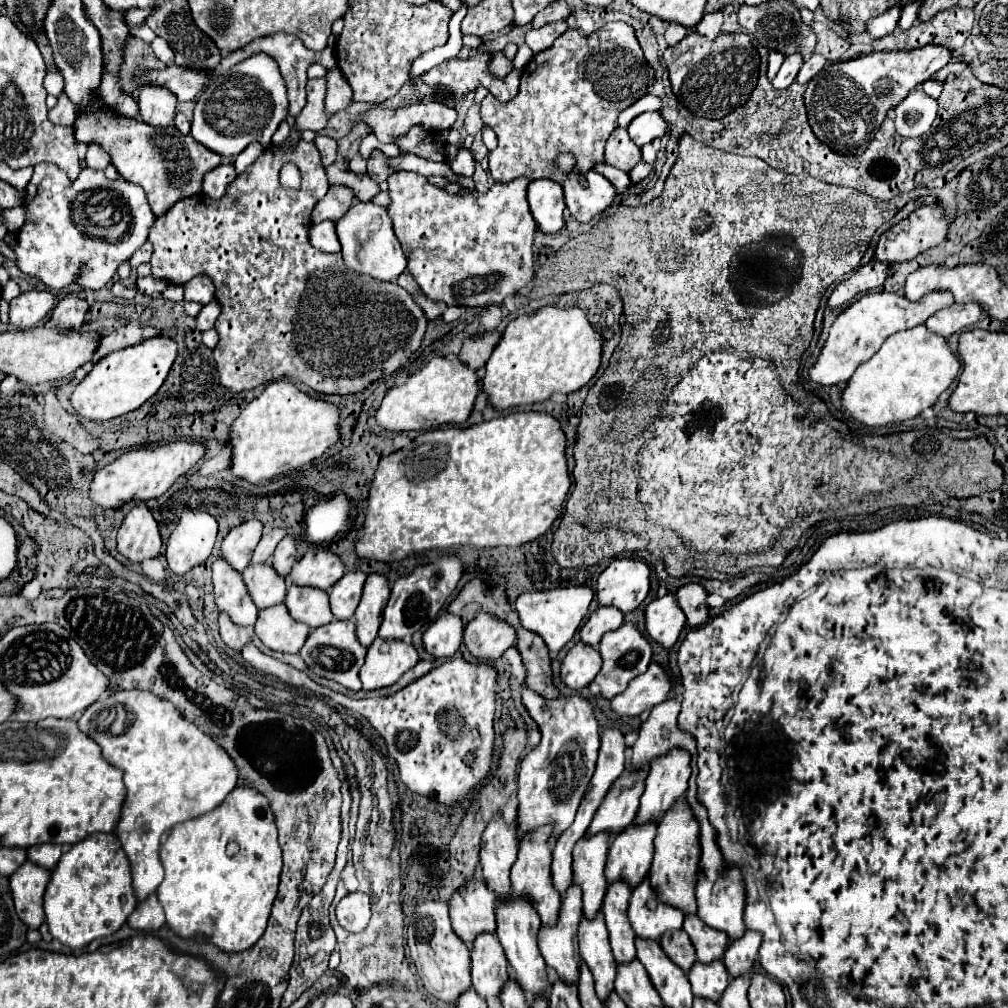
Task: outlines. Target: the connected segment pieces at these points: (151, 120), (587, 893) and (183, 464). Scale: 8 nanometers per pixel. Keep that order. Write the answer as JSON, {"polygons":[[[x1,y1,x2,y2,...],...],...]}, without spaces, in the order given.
{"polygons":[[[145,84,139,90,139,112,141,120,151,126,169,126,173,124,177,98,167,88]],[[601,832,591,838,583,836,573,850,575,866,573,882,583,888,583,914,587,918,593,918,597,914,607,890,605,862,609,840,611,840,609,832]],[[171,442,157,448,139,448,121,454,111,464,97,470,91,482,91,500,101,508,121,508,123,504,135,500,145,502,165,494,179,476,187,474,207,452,207,444,201,442]]]}

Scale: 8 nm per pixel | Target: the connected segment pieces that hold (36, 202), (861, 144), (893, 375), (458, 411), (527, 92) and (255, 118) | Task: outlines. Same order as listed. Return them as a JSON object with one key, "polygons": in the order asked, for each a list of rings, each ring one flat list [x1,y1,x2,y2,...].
{"polygons":[[[51,162,35,166,35,174,25,190,25,208,27,220,19,230,19,242,13,248,17,254,17,268,23,274,37,278,45,286,57,290,71,284,79,284,85,290,101,290,115,276,119,264,129,260,133,252,147,240,149,228,155,220,141,186,131,184,123,178,107,180,101,170,93,168,85,168,77,180,69,180,69,176]],[[925,46,911,52,873,52,855,60,831,64,827,70,821,70,805,90,807,118,815,136,833,152,849,152,853,144,857,144,859,150,867,150,887,112,947,62,951,62,951,52,947,48]],[[919,324,887,338,881,350,871,360,863,362,859,370,855,370,847,388,843,390,841,402,843,408,865,426,905,422,933,406,941,392,953,384,959,368,961,362,949,348,947,340,927,330,925,324]],[[433,358,419,372,411,374,401,386,393,386,383,398,375,418,387,430,429,430,445,424,463,424,481,392,479,376,473,368,463,364,459,358]],[[607,22,607,42,597,34,599,32,581,36,577,30,569,28,551,48,535,54,523,68,519,94,511,102,503,104,491,94,481,102,483,122,497,134,499,140,499,146,489,152,489,172,497,182,509,182,519,176,563,182,567,174,553,168,553,158,561,152,575,154,581,172,591,170,597,162,605,162,605,142,611,136,611,130,617,128,617,114,649,92,649,88,655,84,655,70,647,64,635,38,635,30,631,30,627,22]],[[255,54,231,68,229,74,215,78,199,96,191,122,191,136,219,156,235,158,251,142,269,146,277,126,287,118,289,102,285,82,273,58]]]}

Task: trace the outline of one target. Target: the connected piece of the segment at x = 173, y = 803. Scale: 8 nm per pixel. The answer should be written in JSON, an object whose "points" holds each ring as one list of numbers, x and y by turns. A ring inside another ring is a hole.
{"points":[[127,690,111,696,103,696,99,702,91,704,83,716,79,718,79,728,91,736,101,748,103,756,117,768,121,768,125,786,127,786,127,800,123,804,121,820,117,824,117,836,123,844,131,860,133,870,133,890,137,900,145,900,153,894,159,884,163,882,163,864,159,858,161,836,171,830,175,824,183,820,191,820,195,816,207,814,225,800,225,796,237,786,237,768,231,756,207,734,203,734,193,722,189,722,175,706,155,696,149,690]]}

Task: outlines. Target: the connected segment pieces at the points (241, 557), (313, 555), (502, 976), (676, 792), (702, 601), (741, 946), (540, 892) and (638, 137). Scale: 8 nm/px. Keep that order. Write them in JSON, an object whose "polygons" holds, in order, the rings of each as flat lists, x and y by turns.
{"polygons":[[[247,520,235,526,221,544,221,558,231,562,235,570,243,572,251,562,253,550,263,536,263,524,259,520]],[[311,546,305,556,293,566,289,580,297,586,313,586,319,590,329,590,345,574,345,564,341,558,327,548]],[[479,934,471,950,471,978,479,996,499,996,507,980,507,960,495,934]],[[673,748,663,756,653,758,637,812,639,824,661,818,667,808,687,792,687,780,691,776,689,762,691,754,683,748]],[[685,584,677,590,677,600,681,610,687,616,689,626,701,626,709,620,709,606,707,606,707,590,701,584]],[[745,930,745,934,737,940,733,940,725,954,723,954,723,964,727,966,727,972,731,976,741,976,751,972,753,962,757,958,759,946,761,946,761,934,755,930]],[[541,826,537,830,531,830,523,834,523,840,519,844,519,856,511,868,511,890,513,896,527,896,531,898,535,910,541,916,541,922,545,926,553,926,559,916,559,906,561,906,561,894,555,890,551,882,551,836,553,836,553,826]],[[645,112,641,116,637,116,631,124,629,124,629,136,637,146,649,144,655,138,663,138,667,132,667,124,661,118,659,112]]]}

